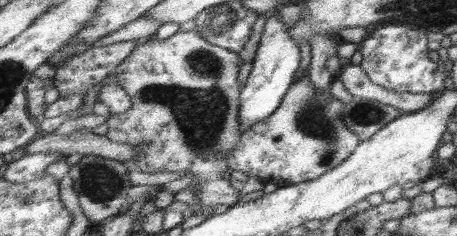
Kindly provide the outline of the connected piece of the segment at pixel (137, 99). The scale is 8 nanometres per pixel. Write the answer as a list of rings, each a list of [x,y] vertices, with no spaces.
[[[194,29],[185,33],[176,32],[165,40],[143,40],[115,72],[119,85],[132,97],[133,106],[126,113],[109,115],[107,136],[116,143],[129,143],[139,151],[135,163],[140,171],[183,171],[193,175],[193,179],[201,183],[194,193],[199,204],[188,206],[187,214],[201,213],[209,219],[214,215],[216,205],[231,207],[240,203],[240,186],[224,177],[231,168],[228,155],[243,136],[240,117],[240,93],[243,88],[238,81],[240,61],[235,51],[210,43]]]

